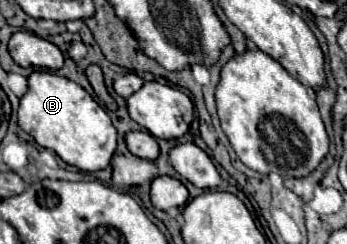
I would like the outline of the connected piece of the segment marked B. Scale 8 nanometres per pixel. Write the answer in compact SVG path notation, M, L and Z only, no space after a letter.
M34 71L28 77L28 91L20 99L18 125L26 133L30 133L40 147L54 151L64 163L68 163L72 167L78 167L86 173L100 171L100 169L108 167L108 163L110 163L110 159L116 151L116 129L114 129L108 113L80 85L76 85L74 81L70 81L66 77L50 73L50 71Z

